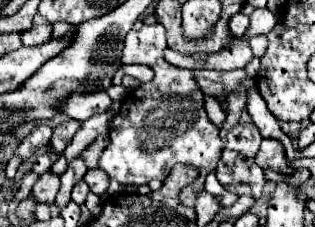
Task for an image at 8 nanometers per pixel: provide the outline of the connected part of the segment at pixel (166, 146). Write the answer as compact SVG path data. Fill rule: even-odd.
M161 23L145 25L139 31L129 31L125 37L125 47L121 55L121 63L137 63L147 65L153 69L153 79L141 83L129 75L123 77L123 87L129 89L125 95L121 111L113 117L109 129L109 145L99 159L99 167L117 183L149 183L151 179L165 179L173 165L185 163L195 165L199 169L199 179L183 188L179 193L179 201L187 207L195 207L197 191L203 189L205 177L213 171L221 159L223 141L219 137L219 129L207 119L203 107L203 93L205 95L231 95L233 91L249 91L255 87L255 81L247 75L245 69L233 71L195 71L171 65L163 53L167 49L165 41L165 27ZM195 79L201 87L195 87ZM135 89L135 91L131 91Z

